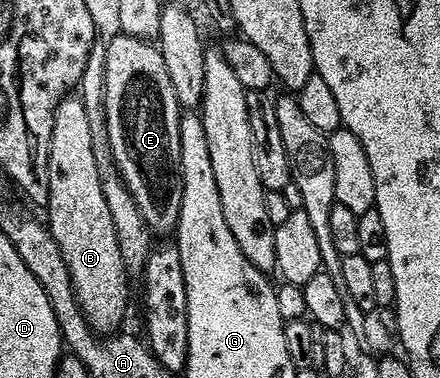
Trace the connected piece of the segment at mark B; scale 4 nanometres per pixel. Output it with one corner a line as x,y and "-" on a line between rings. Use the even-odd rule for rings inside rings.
64,97
59,100
55,109
54,128
51,129
49,156
47,157
47,181
50,183
49,219
47,226
51,237
55,237
55,245
59,245
59,253
63,253
63,261
67,265
67,273
71,273
71,285
75,289
75,297
81,306
83,317
90,328
98,333
113,333
125,319
129,311
129,279
125,276
127,260
119,255
118,238
115,237
114,222
111,221
110,210
107,209
106,198
103,197
99,181
98,166
95,165
94,150
91,145
90,123
80,97

